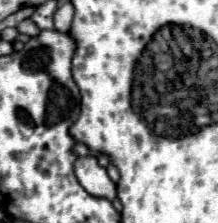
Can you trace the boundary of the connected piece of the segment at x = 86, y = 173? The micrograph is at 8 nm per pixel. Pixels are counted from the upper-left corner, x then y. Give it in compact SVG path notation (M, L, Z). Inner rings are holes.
M84 156L78 158L74 164L76 176L80 180L80 184L94 196L102 196L108 200L116 198L116 186L110 180L110 176L106 174L106 168L102 168L96 160L96 156Z

